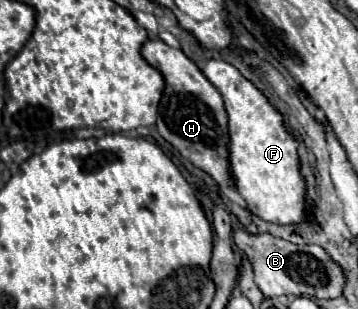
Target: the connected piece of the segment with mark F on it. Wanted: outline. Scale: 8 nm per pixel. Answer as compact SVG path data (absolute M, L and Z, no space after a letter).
M207 60L201 68L219 90L229 118L229 172L247 208L265 222L299 224L305 220L305 182L299 176L297 140L285 130L281 114L241 72L225 60Z

